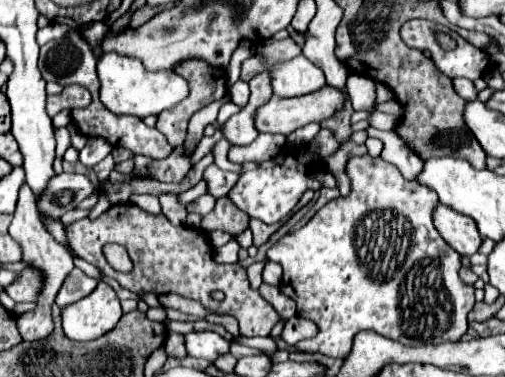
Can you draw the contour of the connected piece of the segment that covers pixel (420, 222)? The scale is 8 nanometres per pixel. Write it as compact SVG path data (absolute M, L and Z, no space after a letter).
M363 155L363 157L349 159L349 163L347 163L347 177L351 179L351 193L347 197L331 199L325 207L321 207L307 221L307 225L303 225L295 233L289 233L289 235L281 237L267 251L267 259L269 261L275 261L275 263L279 263L283 267L283 279L281 279L281 283L283 285L291 285L293 295L295 295L293 299L297 303L297 315L299 317L305 317L305 319L311 319L319 327L319 333L313 339L299 341L295 347L299 351L321 351L325 355L345 359L349 355L349 351L351 351L349 345L353 341L353 335L359 333L361 329L373 329L373 331L381 333L383 337L389 337L389 339L399 341L403 345L427 345L427 343L435 343L437 345L437 343L443 343L443 341L457 341L457 339L461 339L461 335L467 331L467 313L473 309L475 297L473 297L473 287L461 283L461 279L457 275L457 271L461 267L461 261L459 261L457 251L453 251L441 239L441 235L437 235L437 229L433 225L433 211L435 211L435 207L439 203L437 193L433 189L425 187L425 185L409 183L393 163L387 163L381 157L371 157L371 155Z

